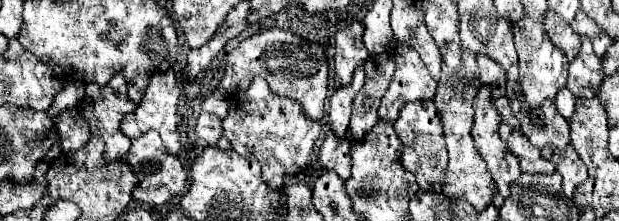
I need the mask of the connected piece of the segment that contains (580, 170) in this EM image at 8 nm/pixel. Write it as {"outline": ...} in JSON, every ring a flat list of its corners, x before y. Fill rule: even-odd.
{"outline":[[569,145,567,151,559,151,557,147,543,147,543,157,547,157,551,163,555,163,557,171,563,175,563,191,567,197,573,197,573,189,587,179,587,167,575,153,575,149]]}

